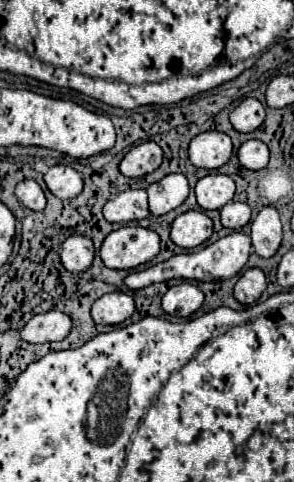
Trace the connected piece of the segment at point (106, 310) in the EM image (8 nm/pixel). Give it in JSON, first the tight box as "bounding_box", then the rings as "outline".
{"bounding_box":[91,291,135,325],"outline":[[[115,291],[115,293],[107,293],[101,299],[97,299],[91,307],[91,317],[95,323],[101,325],[119,325],[123,321],[127,321],[135,311],[135,303],[133,297]]]}

